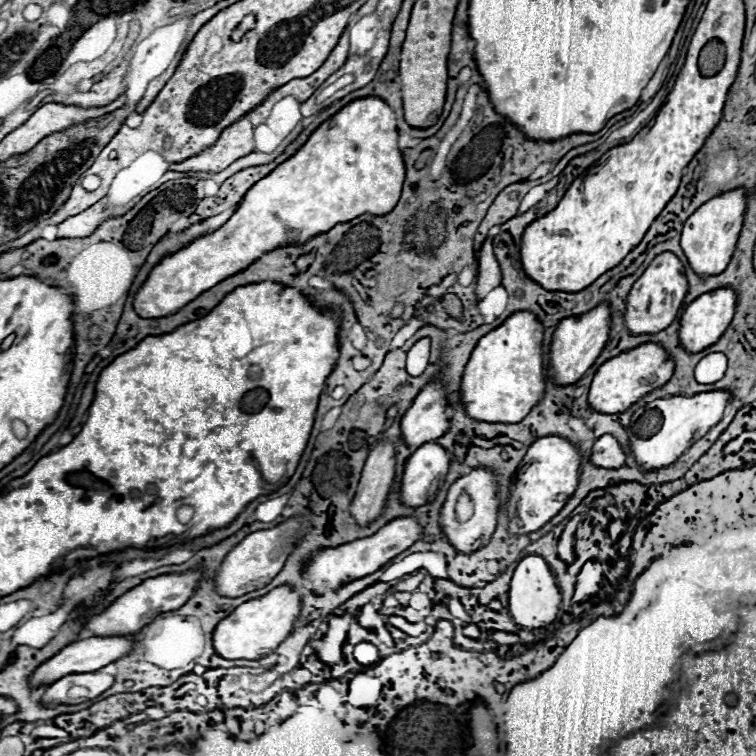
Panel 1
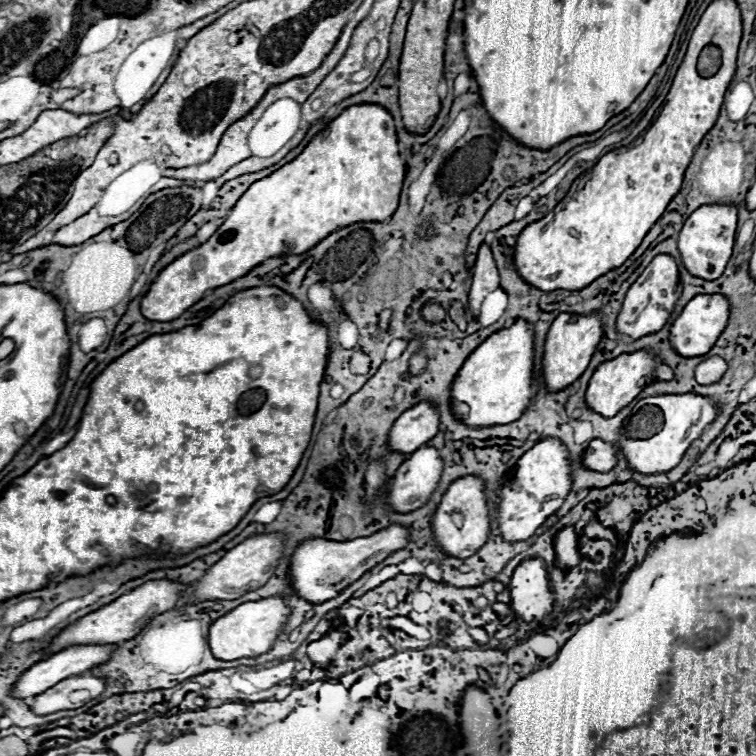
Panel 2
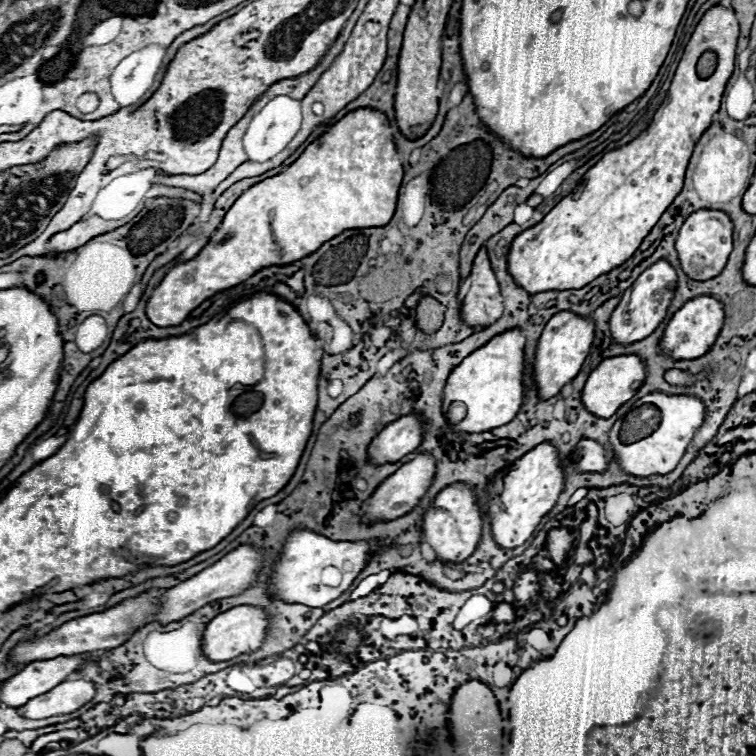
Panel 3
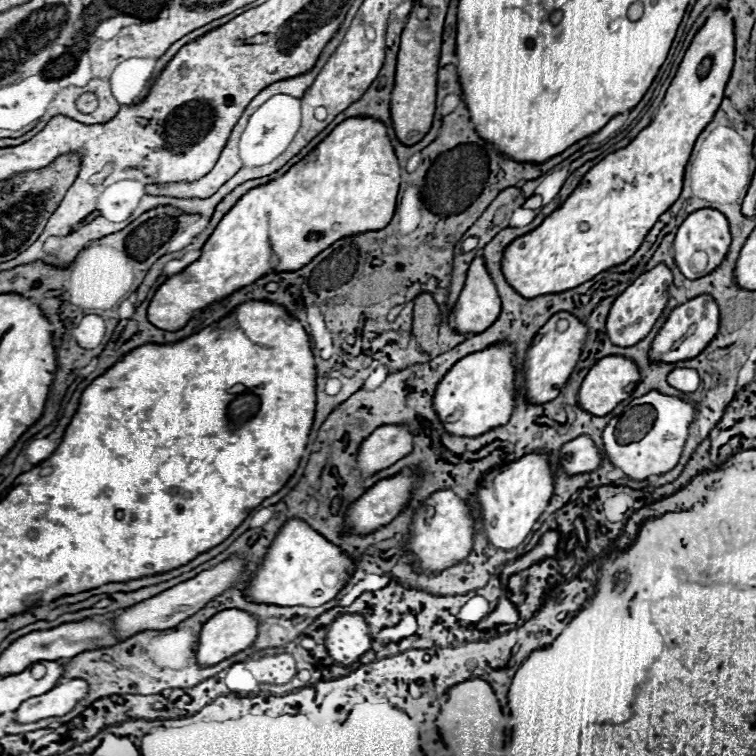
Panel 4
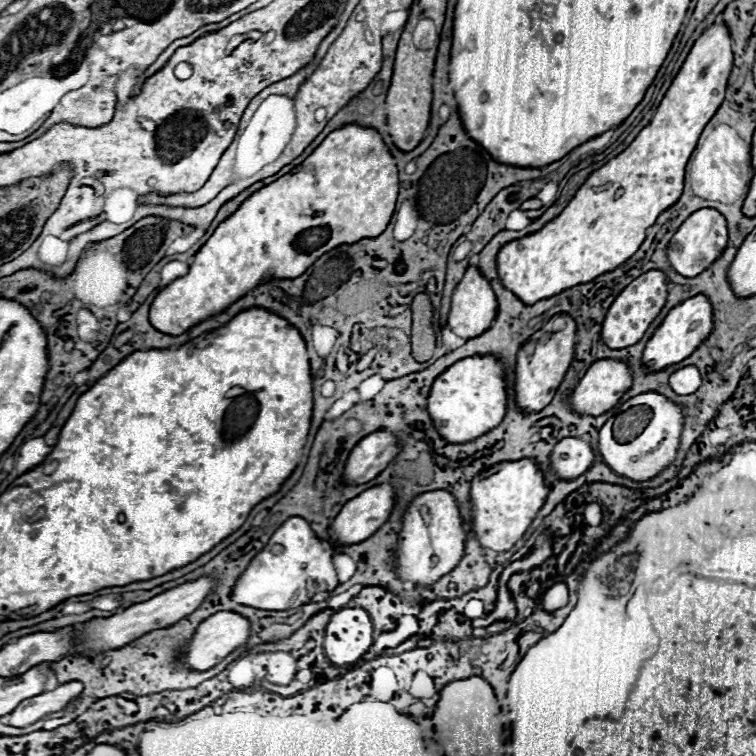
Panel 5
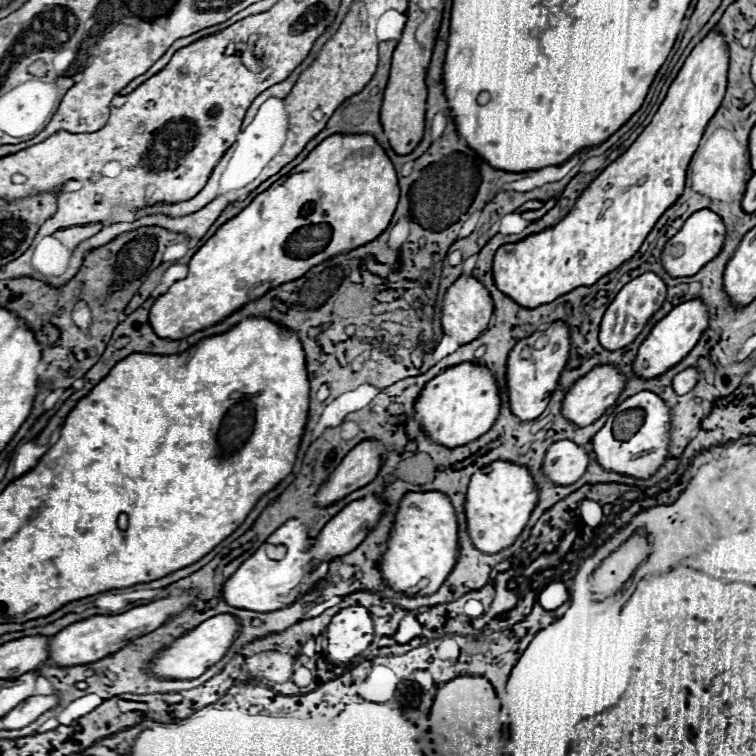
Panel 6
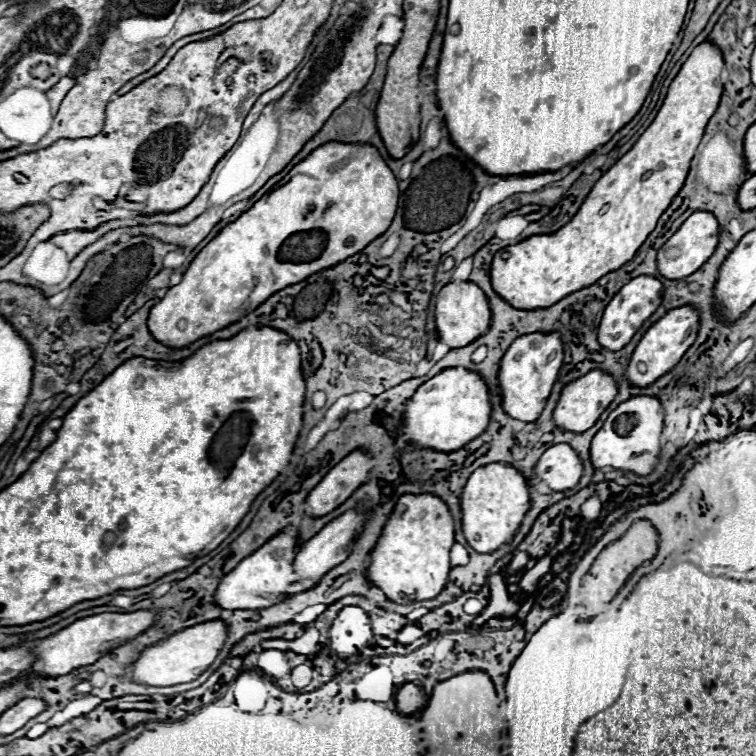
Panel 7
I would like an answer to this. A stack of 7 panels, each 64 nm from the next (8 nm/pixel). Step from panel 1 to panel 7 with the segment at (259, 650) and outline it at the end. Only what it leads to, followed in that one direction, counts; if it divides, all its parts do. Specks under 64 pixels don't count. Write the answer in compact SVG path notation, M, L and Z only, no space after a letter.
M210 620L200 626L190 626L188 630L180 630L180 634L172 634L164 642L150 646L132 666L132 678L146 686L174 686L196 680L220 654L224 642L228 638L228 622Z

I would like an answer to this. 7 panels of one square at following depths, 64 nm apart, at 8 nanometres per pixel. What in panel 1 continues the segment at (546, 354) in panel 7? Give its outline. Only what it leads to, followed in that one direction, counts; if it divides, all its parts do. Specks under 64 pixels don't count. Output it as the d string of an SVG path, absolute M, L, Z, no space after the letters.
M606 300L586 314L562 318L550 346L550 368L556 370L554 372L556 384L566 386L566 384L578 382L582 374L596 362L596 358L604 350L608 336L610 336L610 302Z

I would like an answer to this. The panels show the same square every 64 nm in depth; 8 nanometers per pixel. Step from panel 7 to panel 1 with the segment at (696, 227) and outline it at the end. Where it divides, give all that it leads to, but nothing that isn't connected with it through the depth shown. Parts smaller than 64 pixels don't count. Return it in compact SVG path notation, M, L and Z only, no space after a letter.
M734 188L728 192L722 192L714 196L712 200L704 202L686 222L682 230L682 250L696 274L720 274L724 270L736 250L736 242L744 224L744 214L746 214L746 190L744 188Z

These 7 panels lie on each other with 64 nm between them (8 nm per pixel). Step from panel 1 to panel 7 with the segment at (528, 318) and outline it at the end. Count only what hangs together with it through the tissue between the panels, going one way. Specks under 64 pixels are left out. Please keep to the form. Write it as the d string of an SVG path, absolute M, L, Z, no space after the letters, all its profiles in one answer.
M448 368L424 382L404 408L404 426L408 440L422 448L454 452L478 438L490 424L492 402L484 378L466 368Z

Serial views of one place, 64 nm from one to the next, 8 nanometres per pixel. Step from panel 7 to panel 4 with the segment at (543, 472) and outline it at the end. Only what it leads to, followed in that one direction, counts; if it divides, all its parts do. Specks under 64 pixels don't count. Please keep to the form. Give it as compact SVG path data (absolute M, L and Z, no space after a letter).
M588 436L566 442L560 452L560 466L566 474L584 474L600 468L602 454Z

